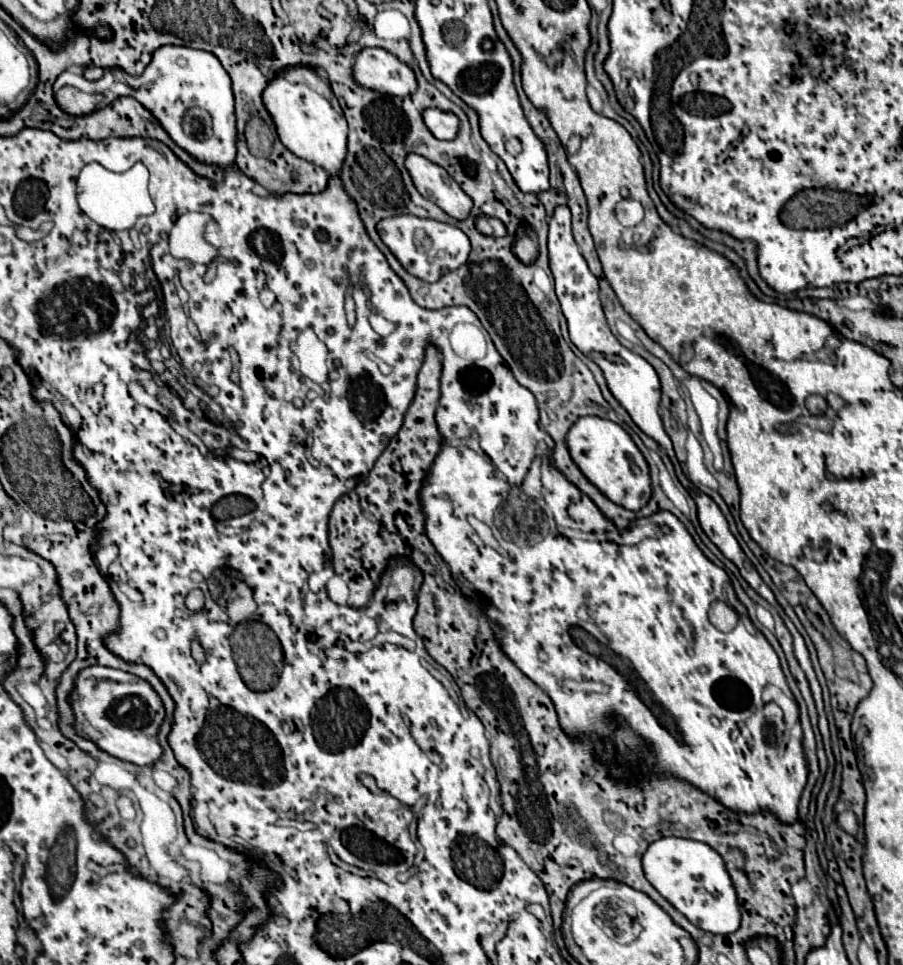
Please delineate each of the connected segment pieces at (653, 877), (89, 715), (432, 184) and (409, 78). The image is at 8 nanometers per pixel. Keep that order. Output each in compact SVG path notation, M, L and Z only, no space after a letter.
M662 837L658 842L650 844L650 854L644 854L642 867L648 882L676 908L680 910L694 926L712 932L712 934L730 934L740 928L740 908L736 900L736 890L730 874L726 872L726 862L714 848L704 842L688 840L688 838Z
M106 666L84 668L78 676L78 686L72 692L72 706L78 734L94 740L108 754L136 766L152 766L162 758L158 730L166 710L158 692L154 692L152 684L146 684L146 680Z
M418 154L406 156L406 168L418 188L418 192L438 204L446 214L456 220L464 220L470 214L472 200L462 192L460 184L438 164Z
M364 48L354 62L354 78L366 88L390 96L410 96L418 88L414 70L384 48Z

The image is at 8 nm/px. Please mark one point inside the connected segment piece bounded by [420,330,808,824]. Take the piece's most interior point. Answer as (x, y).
(649, 602)

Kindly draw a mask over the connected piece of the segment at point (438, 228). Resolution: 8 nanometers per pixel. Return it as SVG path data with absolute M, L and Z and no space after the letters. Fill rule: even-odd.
M394 216L382 220L378 226L386 226L386 244L400 244L400 264L426 282L437 282L442 270L455 270L468 260L470 240L458 226L418 216Z

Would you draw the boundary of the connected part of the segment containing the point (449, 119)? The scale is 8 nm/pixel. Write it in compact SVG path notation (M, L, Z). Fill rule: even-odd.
M428 108L424 112L424 122L428 130L440 140L454 140L460 130L460 118L452 112L444 112L440 108Z

